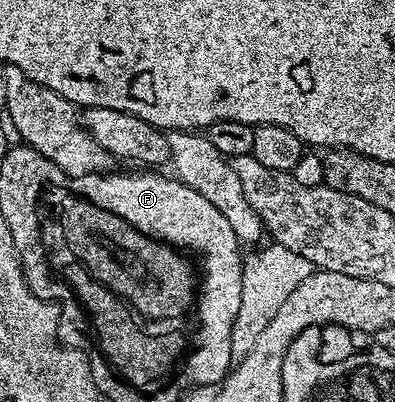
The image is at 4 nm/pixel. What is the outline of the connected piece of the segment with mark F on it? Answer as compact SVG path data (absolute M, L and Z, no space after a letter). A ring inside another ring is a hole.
M140 172L144 174L87 174L77 178L68 178L66 187L69 192L120 216L131 222L132 226L153 236L160 242L179 248L181 251L193 250L196 256L208 258L208 266L232 266L236 270L236 253L242 246L232 246L234 228L202 192L186 189L183 182L175 177L163 178L160 172ZM180 193L184 193L184 202Z

